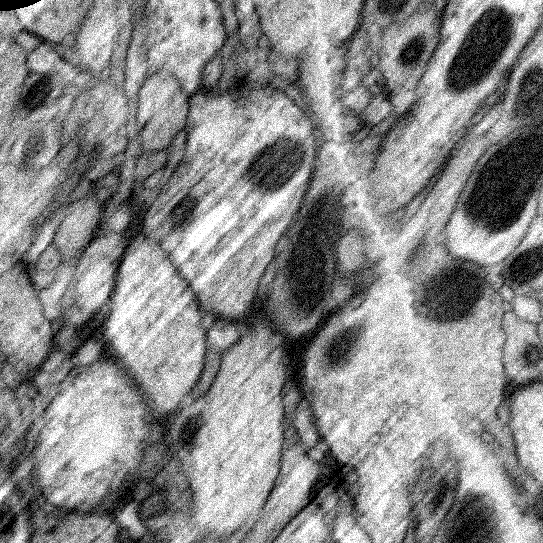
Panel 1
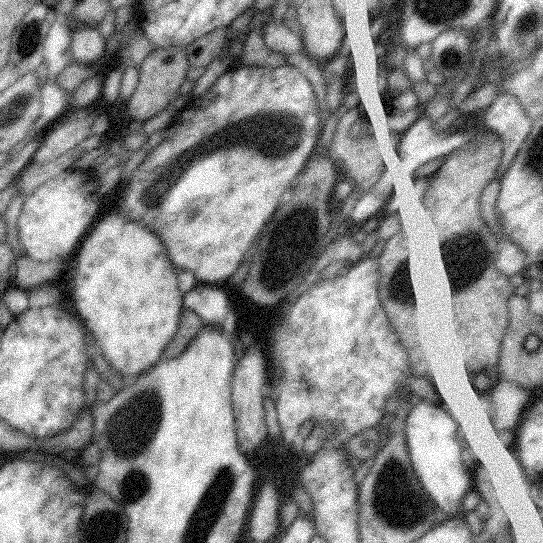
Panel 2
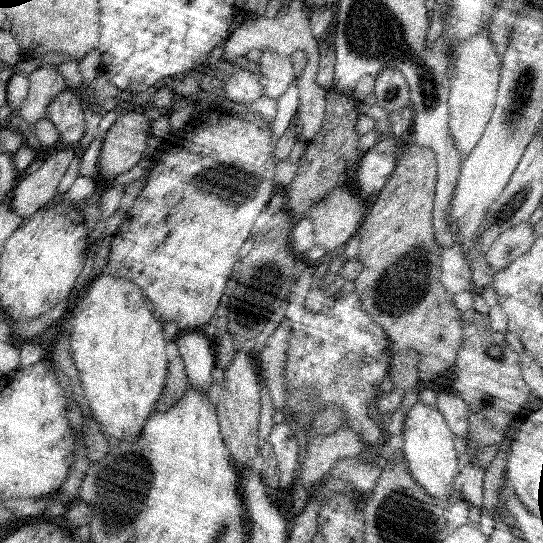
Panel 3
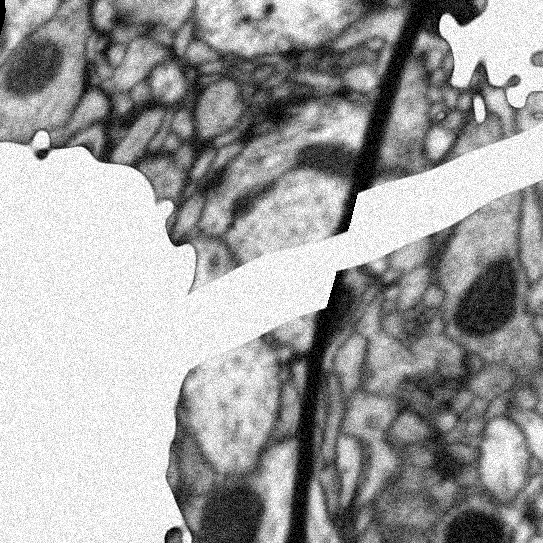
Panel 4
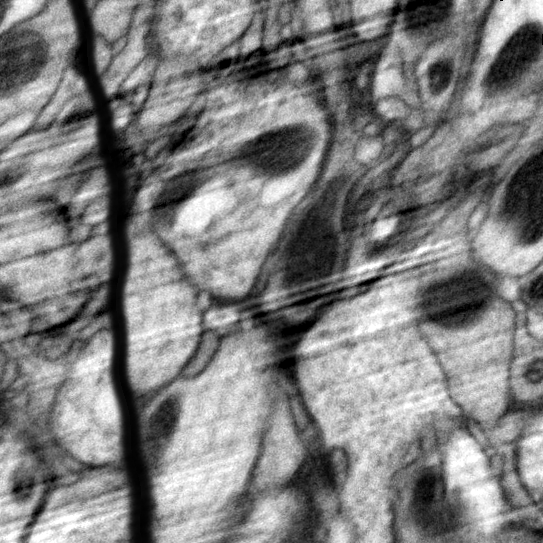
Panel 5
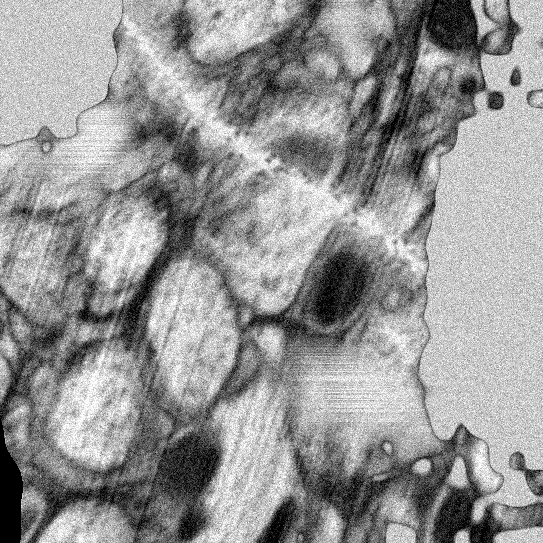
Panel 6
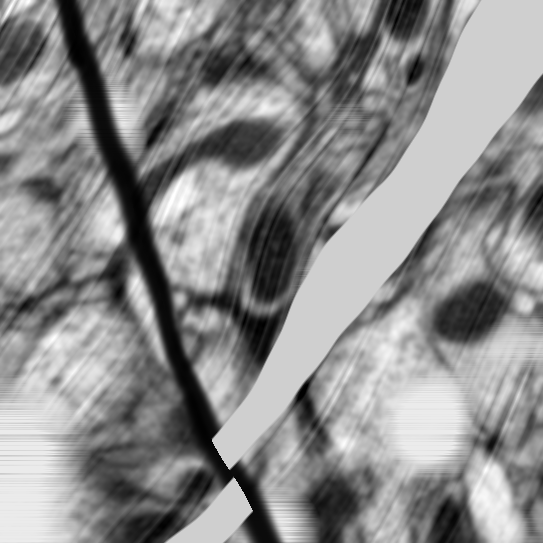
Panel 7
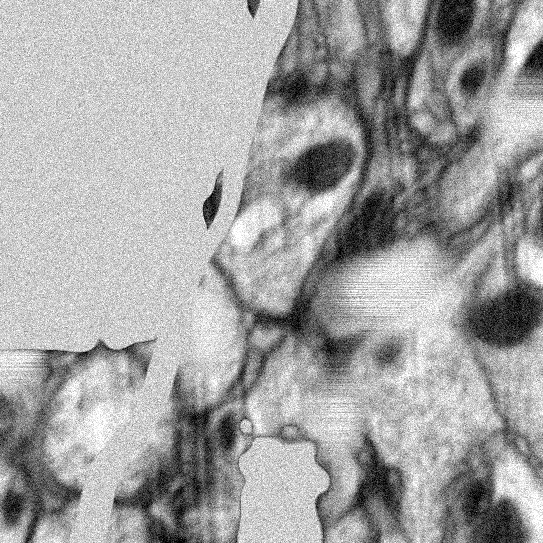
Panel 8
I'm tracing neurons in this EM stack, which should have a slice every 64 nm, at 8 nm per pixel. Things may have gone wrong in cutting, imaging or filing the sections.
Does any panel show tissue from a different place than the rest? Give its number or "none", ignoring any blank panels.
none

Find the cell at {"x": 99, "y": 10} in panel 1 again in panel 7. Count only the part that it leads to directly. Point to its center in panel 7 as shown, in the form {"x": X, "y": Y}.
{"x": 92, "y": 24}

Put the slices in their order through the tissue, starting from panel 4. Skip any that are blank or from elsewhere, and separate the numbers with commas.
4, 3, 6, 2, 7, 5, 8, 1

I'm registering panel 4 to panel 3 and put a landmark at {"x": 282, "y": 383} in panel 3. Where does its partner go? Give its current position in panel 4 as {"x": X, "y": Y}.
{"x": 354, "y": 394}

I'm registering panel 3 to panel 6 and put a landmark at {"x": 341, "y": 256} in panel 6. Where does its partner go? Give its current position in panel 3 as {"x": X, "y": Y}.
{"x": 260, "y": 259}

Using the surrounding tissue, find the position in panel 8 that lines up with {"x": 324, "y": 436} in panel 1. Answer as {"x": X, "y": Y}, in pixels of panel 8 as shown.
{"x": 372, "y": 439}

